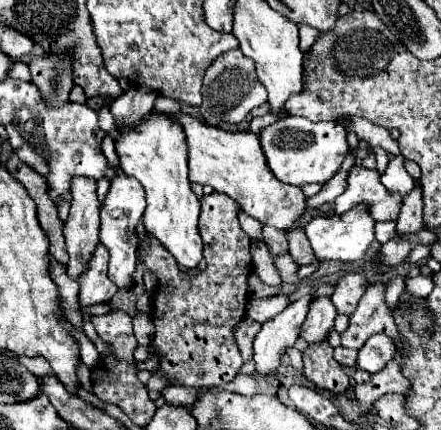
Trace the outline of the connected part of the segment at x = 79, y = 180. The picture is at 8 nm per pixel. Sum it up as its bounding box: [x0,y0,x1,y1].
[64,177,100,279]

